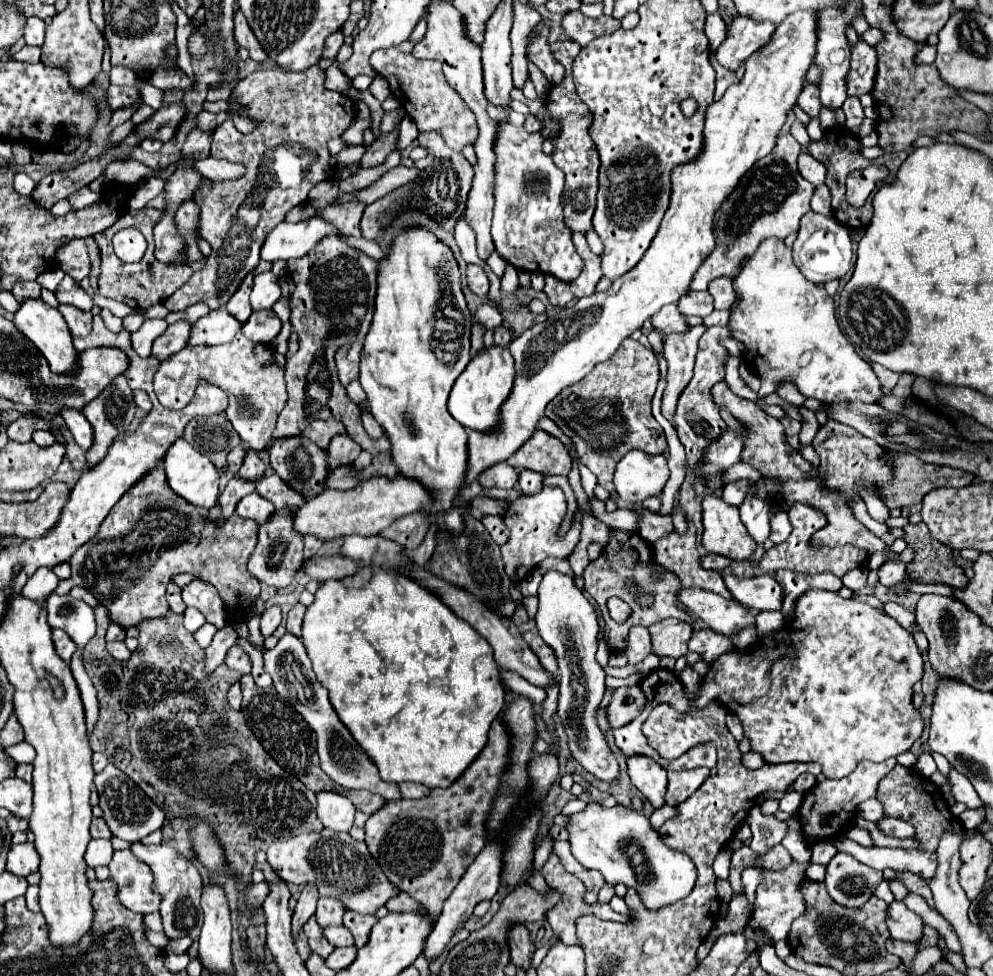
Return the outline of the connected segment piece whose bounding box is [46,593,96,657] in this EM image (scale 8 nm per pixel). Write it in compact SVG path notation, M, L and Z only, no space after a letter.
M52 593L48 597L48 623L50 627L60 627L70 635L70 639L76 643L74 657L82 657L84 645L94 637L96 633L96 619L94 609L86 605L84 601L72 599L70 595L56 595Z

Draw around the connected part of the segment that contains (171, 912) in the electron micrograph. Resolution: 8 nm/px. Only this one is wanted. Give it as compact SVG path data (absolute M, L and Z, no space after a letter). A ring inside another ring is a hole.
M134 843L132 845L132 853L144 861L146 865L150 865L152 873L154 873L154 889L156 893L162 895L162 903L160 903L160 915L162 915L162 923L164 923L164 933L170 939L178 939L178 937L192 937L194 941L200 935L200 925L202 925L202 913L200 913L200 895L202 895L202 879L200 873L196 871L196 867L178 851L174 851L168 845L142 845L142 843Z

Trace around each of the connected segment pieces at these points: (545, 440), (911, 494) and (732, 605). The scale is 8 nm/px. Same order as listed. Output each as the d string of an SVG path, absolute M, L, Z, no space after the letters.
M538 429L510 459L508 463L518 469L538 471L542 475L568 475L572 457L568 449L554 435Z
M892 453L892 459L894 459L894 479L888 487L882 489L882 497L884 497L884 503L888 509L902 509L902 507L916 505L924 499L926 493L930 493L938 485L940 487L966 487L974 479L972 473L966 473L962 469L944 467L944 465L924 463L918 457L912 457L910 453Z
M686 589L678 593L680 603L700 617L712 631L732 637L736 629L744 629L748 625L756 625L756 609L748 605L740 605L736 599L720 597L718 593L704 589Z

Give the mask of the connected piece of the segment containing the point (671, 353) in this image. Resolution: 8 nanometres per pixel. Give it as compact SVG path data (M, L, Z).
M706 325L690 327L684 333L672 333L672 337L666 337L664 341L664 357L668 361L668 375L666 375L668 385L662 397L662 415L670 423L676 409L676 401L692 377L698 341L706 333L706 329L708 329Z

